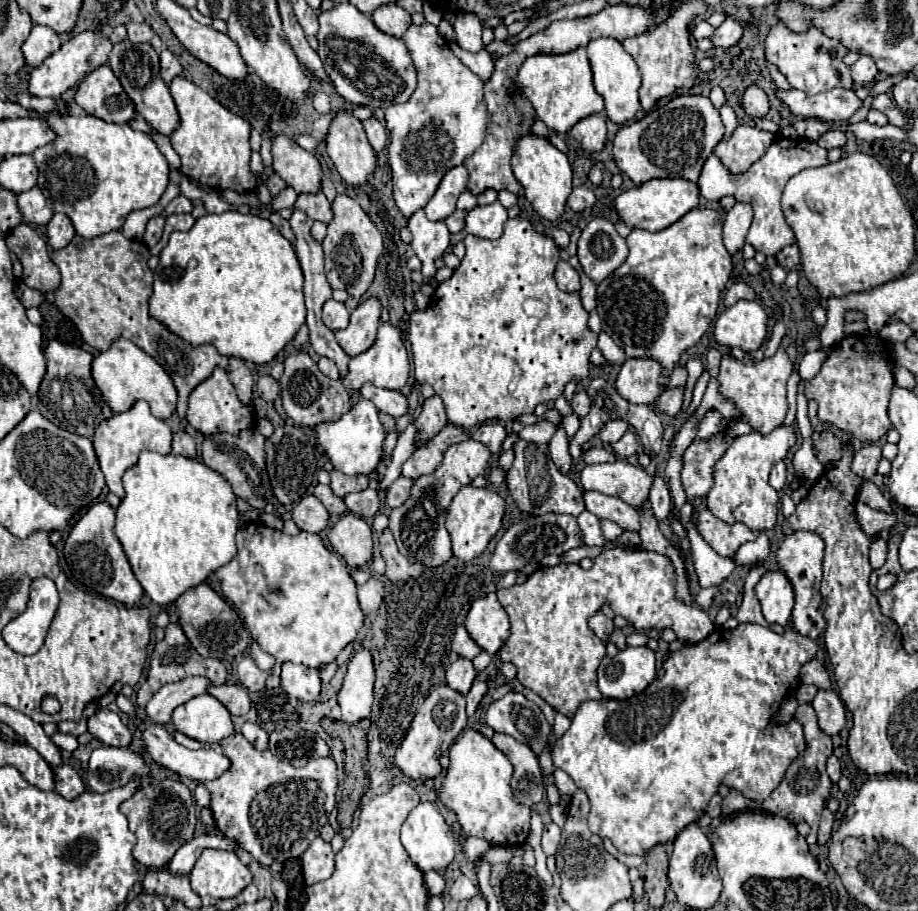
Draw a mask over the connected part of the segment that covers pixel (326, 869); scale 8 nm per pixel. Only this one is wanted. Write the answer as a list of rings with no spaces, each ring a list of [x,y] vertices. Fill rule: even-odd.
[[[320,836],[308,846],[308,850],[300,856],[300,860],[306,886],[328,880],[334,872],[334,852],[330,844],[324,842]]]

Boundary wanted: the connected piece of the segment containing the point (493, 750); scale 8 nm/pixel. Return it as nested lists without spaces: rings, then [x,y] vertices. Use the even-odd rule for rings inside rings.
[[[464,730],[450,746],[450,766],[438,788],[438,800],[456,814],[466,836],[484,838],[494,846],[522,846],[530,832],[530,808],[520,806],[510,792],[510,760],[480,732]]]

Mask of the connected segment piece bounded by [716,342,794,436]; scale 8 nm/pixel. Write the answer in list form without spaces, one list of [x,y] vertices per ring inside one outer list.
[[[782,342],[780,348],[776,350],[774,356],[762,358],[752,364],[738,362],[730,352],[722,356],[720,362],[720,372],[718,372],[718,390],[724,398],[734,402],[734,406],[740,410],[740,420],[748,422],[754,432],[766,436],[770,434],[776,426],[784,422],[784,416],[788,412],[788,402],[786,402],[786,380],[790,378],[794,366],[786,354],[786,344]]]

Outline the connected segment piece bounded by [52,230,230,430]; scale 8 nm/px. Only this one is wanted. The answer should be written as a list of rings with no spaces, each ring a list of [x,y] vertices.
[[[118,230],[102,234],[98,238],[90,238],[90,240],[86,240],[82,236],[74,236],[74,240],[66,248],[56,250],[52,254],[52,262],[58,266],[58,270],[62,274],[60,290],[56,290],[56,294],[54,294],[56,296],[56,306],[66,318],[70,318],[76,324],[76,328],[82,334],[82,340],[86,344],[90,344],[92,348],[104,352],[106,348],[110,348],[114,344],[116,338],[122,336],[126,340],[132,340],[146,354],[150,354],[170,374],[170,378],[174,380],[174,386],[178,390],[178,408],[176,408],[176,412],[178,412],[178,418],[180,418],[180,428],[186,430],[186,426],[188,426],[186,400],[188,400],[190,392],[202,380],[208,380],[210,372],[214,372],[216,366],[222,366],[224,370],[228,370],[230,364],[228,364],[228,358],[220,356],[218,350],[212,344],[192,348],[188,342],[184,342],[182,338],[178,338],[176,334],[166,330],[160,322],[150,318],[150,314],[148,314],[148,298],[150,298],[150,292],[152,292],[152,272],[146,266],[148,258],[150,258],[150,252],[148,252],[148,246],[144,242],[128,240]]]

